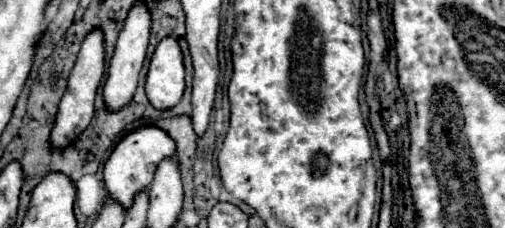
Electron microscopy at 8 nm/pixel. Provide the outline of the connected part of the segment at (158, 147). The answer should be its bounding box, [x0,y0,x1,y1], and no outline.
[103,127,175,209]

